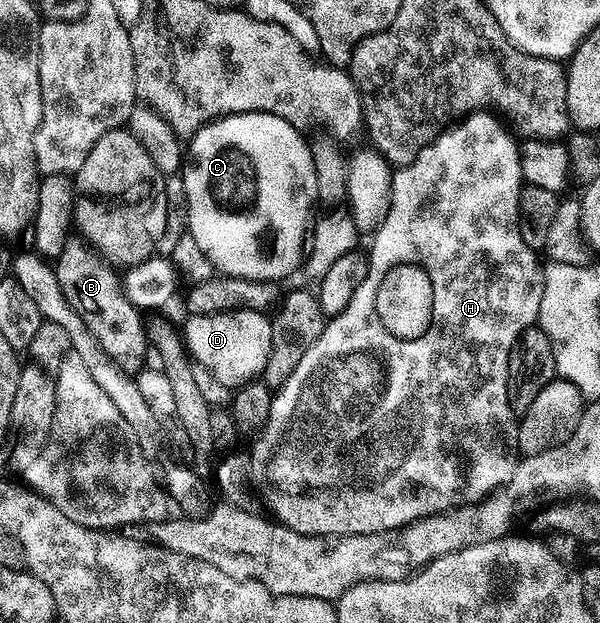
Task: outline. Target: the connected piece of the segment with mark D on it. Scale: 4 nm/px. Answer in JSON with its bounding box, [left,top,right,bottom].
[182,310,272,388]

